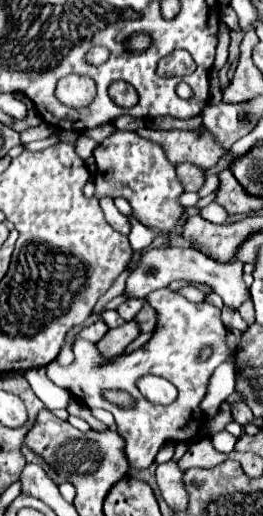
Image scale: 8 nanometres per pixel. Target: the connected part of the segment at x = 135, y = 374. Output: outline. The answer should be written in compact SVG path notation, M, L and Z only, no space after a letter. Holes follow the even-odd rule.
M168 288L154 290L146 298L148 298L148 304L152 308L156 308L156 312L158 312L158 324L154 330L154 338L146 346L142 346L130 354L106 358L98 352L98 348L94 344L78 338L74 344L74 364L60 366L58 362L52 362L46 368L50 380L54 384L70 390L84 406L104 408L104 410L112 412L116 426L118 426L118 434L126 440L128 462L130 462L130 468L134 468L134 470L148 468L154 462L156 452L164 446L164 442L188 442L196 436L196 432L202 426L200 420L204 420L198 404L206 396L208 380L210 380L214 368L228 358L226 328L220 318L220 314L222 314L220 308L212 306L210 302L192 304L184 296L180 296ZM208 344L212 344L212 350L214 350L212 358L206 362L198 362L196 360L198 352ZM146 374L156 374L156 376L170 380L178 388L178 400L170 406L160 406L160 404L148 402L136 388L136 380ZM108 390L126 390L134 398L134 406L120 408L120 406L108 402L104 396L104 392L108 392Z

